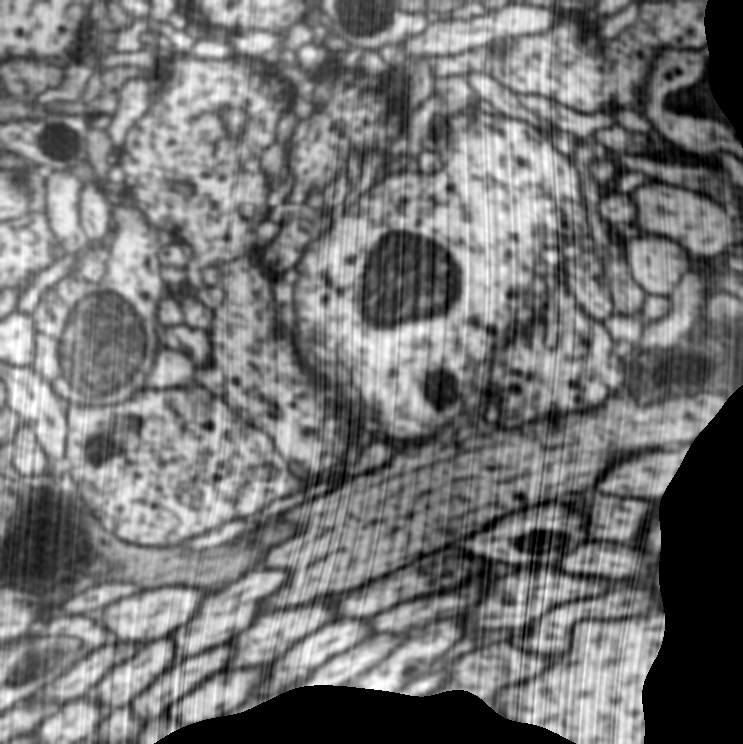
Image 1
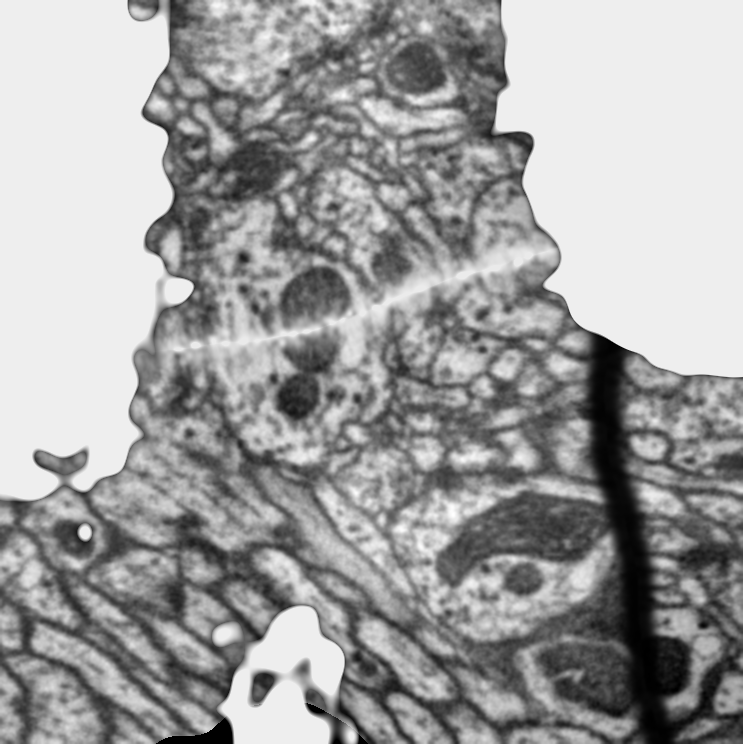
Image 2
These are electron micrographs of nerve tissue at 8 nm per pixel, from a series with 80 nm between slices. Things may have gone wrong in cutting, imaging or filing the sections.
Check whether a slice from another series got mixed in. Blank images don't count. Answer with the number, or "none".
none

